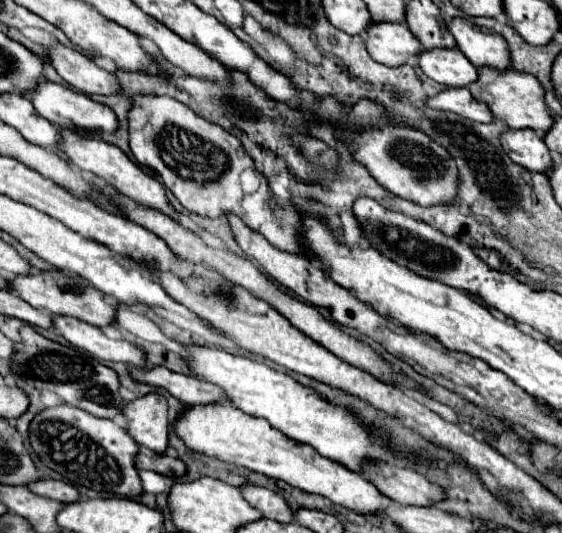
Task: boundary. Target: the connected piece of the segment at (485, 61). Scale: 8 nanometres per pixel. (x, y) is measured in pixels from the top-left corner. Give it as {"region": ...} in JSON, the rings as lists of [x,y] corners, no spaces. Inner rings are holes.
{"region":[[[452,19],[448,23],[450,33],[454,35],[458,49],[476,65],[492,69],[510,69],[510,49],[502,35],[482,29],[468,19]]]}

